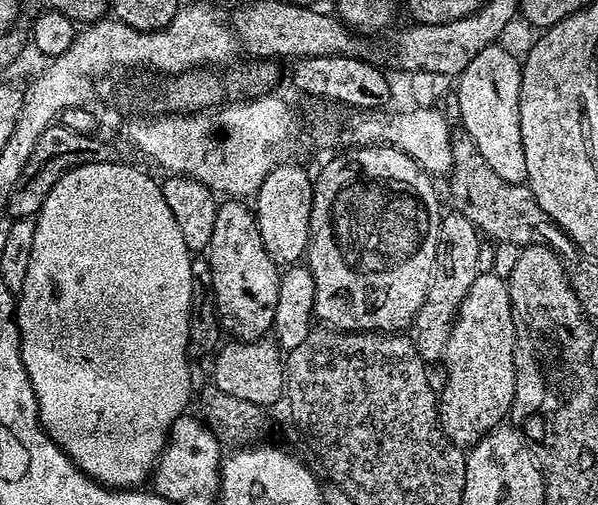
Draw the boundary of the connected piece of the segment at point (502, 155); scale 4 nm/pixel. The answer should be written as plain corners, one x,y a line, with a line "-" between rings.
501,43
483,47
467,63
459,75
457,85
457,109
461,112
461,126
475,143
479,155
487,159
487,167
516,185
527,178
527,155
523,155
521,120
519,119
519,91
521,90
522,62

